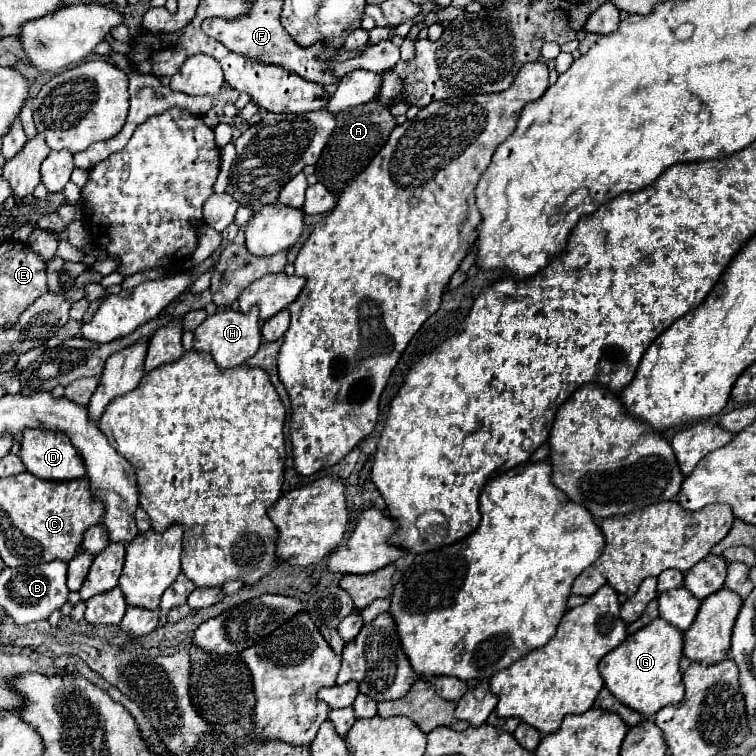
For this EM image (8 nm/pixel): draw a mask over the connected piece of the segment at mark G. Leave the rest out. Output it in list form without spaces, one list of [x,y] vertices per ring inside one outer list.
[[[661,617],[629,635],[617,649],[609,651],[601,663],[599,673],[603,675],[605,687],[627,707],[651,717],[661,707],[679,703],[685,697],[685,685],[679,671],[679,659],[683,655],[683,631],[675,629]]]

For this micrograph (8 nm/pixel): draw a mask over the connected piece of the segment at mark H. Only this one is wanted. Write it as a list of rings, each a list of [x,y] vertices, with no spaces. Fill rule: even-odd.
[[[251,307],[249,313],[227,309],[227,311],[221,311],[221,313],[207,317],[195,329],[195,341],[193,341],[193,349],[211,353],[219,367],[235,367],[235,365],[245,363],[249,357],[253,357],[257,353],[259,345],[261,345],[259,307]]]

